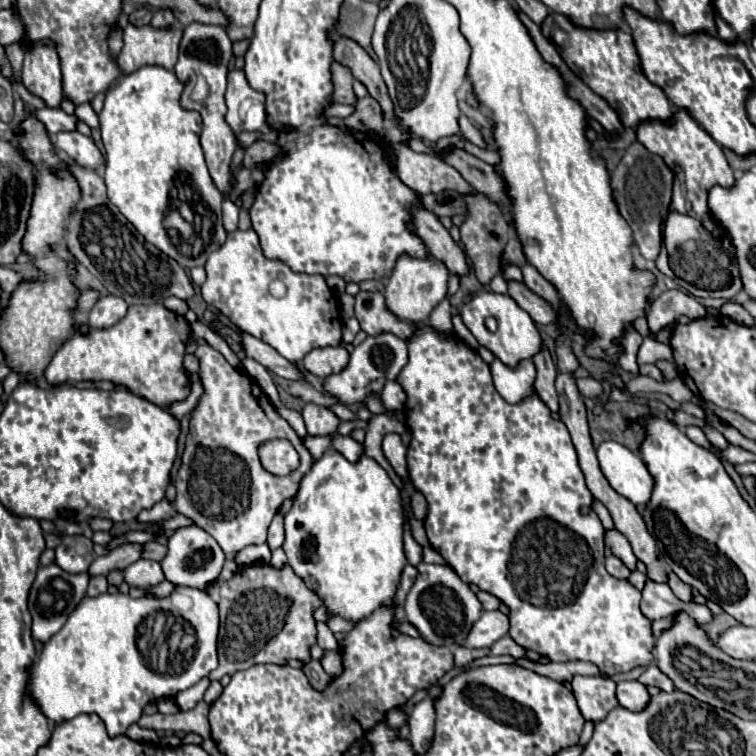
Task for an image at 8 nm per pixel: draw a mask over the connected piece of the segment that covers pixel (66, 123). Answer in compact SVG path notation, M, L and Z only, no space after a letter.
M42 108L42 110L36 110L36 116L40 122L44 122L50 134L76 130L76 124L78 124L78 118L74 114L72 116L66 114L62 108Z

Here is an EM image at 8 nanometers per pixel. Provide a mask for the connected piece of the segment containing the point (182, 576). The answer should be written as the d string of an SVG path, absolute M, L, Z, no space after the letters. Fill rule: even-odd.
M192 524L192 526L184 526L172 532L170 540L168 540L168 556L162 560L162 570L166 580L170 580L176 586L192 586L192 588L200 588L200 590L208 590L210 582L214 582L224 566L224 552L218 546L218 542L204 532L200 526Z

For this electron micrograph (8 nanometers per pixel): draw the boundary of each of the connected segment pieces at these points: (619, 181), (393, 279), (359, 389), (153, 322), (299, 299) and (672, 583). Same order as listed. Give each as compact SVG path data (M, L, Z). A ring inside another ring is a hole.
M634 142L612 172L612 190L620 214L630 224L634 240L646 260L656 260L662 246L662 214L668 214L672 202L674 172L658 154L648 152L640 142Z
M400 256L392 276L386 282L386 290L384 290L384 300L386 300L386 308L404 322L426 322L430 312L434 310L434 306L438 306L448 292L448 268L434 260L434 258L410 258L410 256Z
M380 334L376 338L368 336L362 344L358 344L352 350L348 366L344 368L344 372L326 376L322 380L322 384L324 384L324 390L330 396L334 396L340 404L344 404L344 406L358 404L358 402L364 402L368 396L376 394L376 392L380 394L384 384L388 380L394 380L400 374L400 370L404 368L406 362L408 362L408 346L406 346L404 340L396 338L394 334Z
M164 304L130 306L128 314L106 330L90 330L88 336L74 334L52 356L44 378L50 384L106 380L128 388L132 394L150 400L160 408L170 408L190 394L190 380L182 368L184 350L190 340L190 324L184 316L170 312Z
M236 230L230 232L226 242L220 246L220 250L212 252L212 256L206 262L206 284L202 286L202 296L204 300L218 308L224 316L228 316L236 328L242 332L248 332L262 342L270 344L280 356L284 356L288 362L298 364L306 352L312 348L322 348L322 346L338 346L342 344L342 318L338 310L338 300L334 298L332 290L326 286L322 276L308 276L308 274L296 274L292 272L284 262L280 260L268 260L262 254L262 248L258 244L258 236L254 230ZM282 280L286 284L286 296L284 298L274 298L268 290L270 282Z
M668 572L668 586L682 602L692 602L692 588L688 588L688 584L684 584L674 572Z

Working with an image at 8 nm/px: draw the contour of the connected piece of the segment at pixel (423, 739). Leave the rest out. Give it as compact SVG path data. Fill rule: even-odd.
M432 686L428 690L428 696L418 702L414 706L414 710L410 712L410 742L416 754L424 754L428 750L428 746L432 744L434 738L434 720L436 720L436 710L434 710L434 702L440 698L442 688L440 686Z

